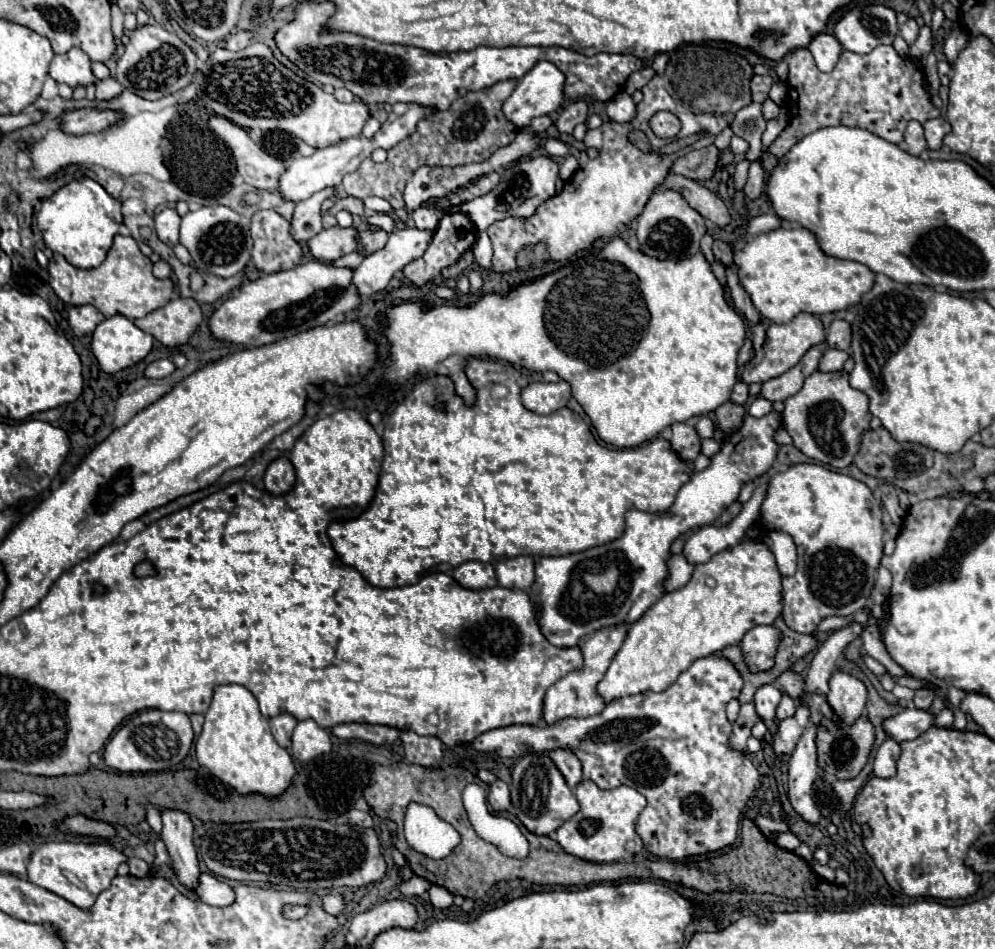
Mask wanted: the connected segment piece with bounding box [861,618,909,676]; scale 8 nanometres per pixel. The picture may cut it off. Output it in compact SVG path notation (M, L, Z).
M873 618L869 620L869 624L865 626L865 630L863 630L861 636L863 636L863 648L865 648L865 652L867 652L869 656L873 656L877 662L881 662L881 664L887 668L889 674L893 674L893 676L909 676L909 674L887 654L885 644L881 642L879 628L877 628L877 624L875 624Z

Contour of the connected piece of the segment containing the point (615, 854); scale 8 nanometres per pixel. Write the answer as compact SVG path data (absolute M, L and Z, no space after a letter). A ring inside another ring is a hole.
M581 780L575 786L575 796L581 804L579 812L573 814L561 828L555 830L555 840L559 846L573 856L591 862L617 862L631 854L641 852L643 840L635 832L635 822L645 808L645 796L635 788L617 786L613 790L603 790L591 780Z

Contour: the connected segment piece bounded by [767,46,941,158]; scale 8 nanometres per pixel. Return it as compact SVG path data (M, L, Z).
M879 46L869 54L855 54L855 52L847 52L843 50L839 56L839 62L835 64L831 74L823 74L811 52L807 48L799 48L795 52L791 52L787 56L789 62L789 78L787 78L787 86L789 86L789 112L791 112L791 122L787 124L787 128L779 134L779 138L767 148L767 152L771 152L775 158L783 158L789 148L793 148L799 140L803 140L807 134L823 128L823 126L855 126L855 128L865 128L893 144L901 144L903 142L903 132L909 120L917 120L917 122L927 122L929 118L937 118L941 116L939 108L933 106L927 90L925 90L925 78L923 78L923 70L921 66L911 60L911 58L901 58L893 46Z

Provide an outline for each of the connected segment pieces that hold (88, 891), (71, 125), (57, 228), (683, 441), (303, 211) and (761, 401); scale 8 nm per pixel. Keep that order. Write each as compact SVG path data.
M71 840L43 842L29 856L27 876L33 884L37 884L45 890L51 890L51 892L63 896L65 900L69 900L71 904L87 910L97 900L99 892L109 888L111 880L117 874L117 866L121 862L129 864L130 874L133 876L141 878L149 873L149 866L144 860L135 857L128 858L113 844L107 844L107 842L93 842L93 844L71 842Z
M77 110L77 112L67 112L63 118L63 132L73 134L73 136L83 136L83 134L95 134L103 132L115 122L113 112L99 112L99 110Z
M85 176L83 180L71 180L51 198L43 200L37 212L37 226L49 250L63 254L77 268L95 268L105 260L113 236L121 226L121 202L107 194L101 184Z
M677 422L671 428L673 428L673 436L671 436L673 450L683 460L693 462L701 452L701 438L699 438L697 430L691 424L685 424L685 422Z
M325 188L297 204L293 220L291 220L291 232L295 232L295 240L307 242L309 238L313 238L317 232L323 230L319 208L321 208L323 200L331 198L333 194L335 194L335 188Z
M757 396L757 398L753 400L753 404L749 406L749 416L761 418L761 416L769 414L771 410L773 410L773 408L771 408L771 402L769 402L769 400L765 400L765 398L761 398L761 396Z

